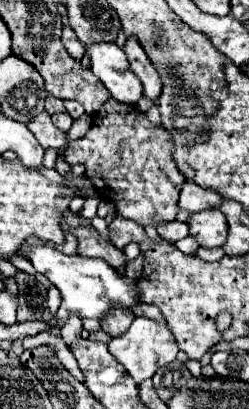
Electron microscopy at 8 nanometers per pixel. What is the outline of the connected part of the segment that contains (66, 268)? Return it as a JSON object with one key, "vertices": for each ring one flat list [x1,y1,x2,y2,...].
{"vertices":[[27,242,21,246,19,254,33,264,35,272,41,272,43,276,47,276,47,280,53,286,59,288,59,292,63,296,63,304,55,316,59,324,63,324,69,318,69,314,79,314,81,318,101,320,113,308,131,308,133,306,133,300,135,300,133,294,137,294,135,280,119,276,117,270,113,270,107,262,103,262,99,258,83,258,77,254,67,256,49,244,29,246]]}

